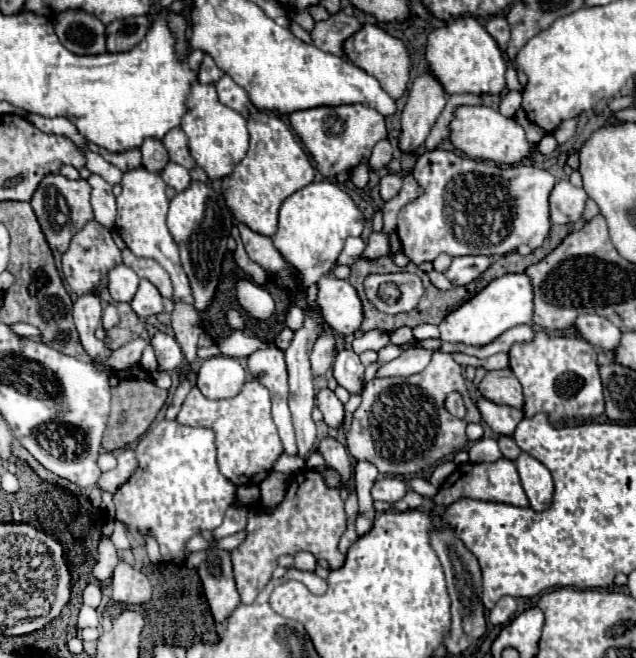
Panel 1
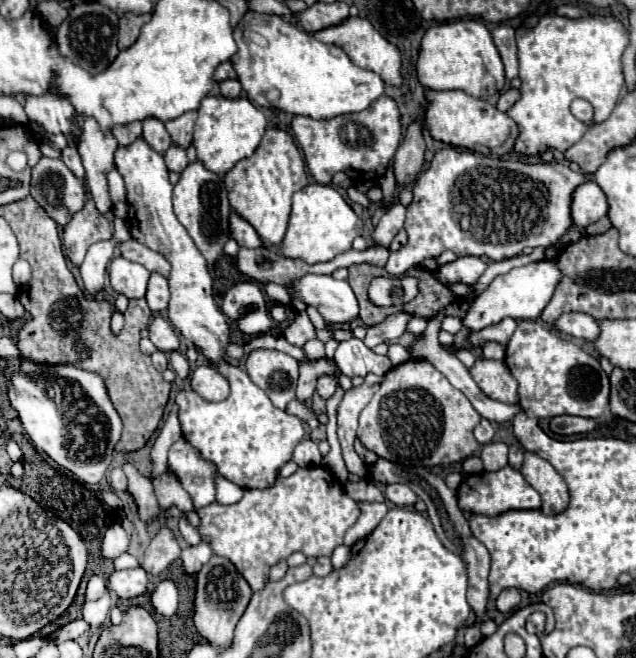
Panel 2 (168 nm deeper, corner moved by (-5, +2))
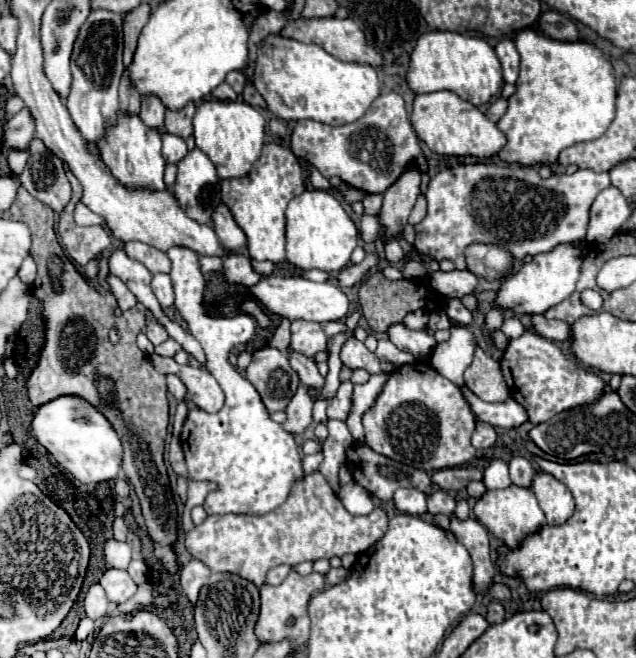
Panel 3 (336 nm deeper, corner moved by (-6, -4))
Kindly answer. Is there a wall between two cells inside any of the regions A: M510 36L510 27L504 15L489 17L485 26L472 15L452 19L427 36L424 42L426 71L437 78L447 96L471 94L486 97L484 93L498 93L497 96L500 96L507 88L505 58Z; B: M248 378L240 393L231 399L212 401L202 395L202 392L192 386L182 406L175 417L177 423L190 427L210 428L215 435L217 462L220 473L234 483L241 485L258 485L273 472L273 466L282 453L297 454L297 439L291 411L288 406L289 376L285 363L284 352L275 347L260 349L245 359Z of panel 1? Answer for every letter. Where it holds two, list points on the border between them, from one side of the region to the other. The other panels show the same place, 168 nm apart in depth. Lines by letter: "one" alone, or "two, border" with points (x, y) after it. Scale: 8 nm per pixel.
A: two, border (485, 26), (485, 30), (505, 55)
B: two, border (248, 377), (250, 376), (257, 380), (269, 393), (271, 418), (285, 452)

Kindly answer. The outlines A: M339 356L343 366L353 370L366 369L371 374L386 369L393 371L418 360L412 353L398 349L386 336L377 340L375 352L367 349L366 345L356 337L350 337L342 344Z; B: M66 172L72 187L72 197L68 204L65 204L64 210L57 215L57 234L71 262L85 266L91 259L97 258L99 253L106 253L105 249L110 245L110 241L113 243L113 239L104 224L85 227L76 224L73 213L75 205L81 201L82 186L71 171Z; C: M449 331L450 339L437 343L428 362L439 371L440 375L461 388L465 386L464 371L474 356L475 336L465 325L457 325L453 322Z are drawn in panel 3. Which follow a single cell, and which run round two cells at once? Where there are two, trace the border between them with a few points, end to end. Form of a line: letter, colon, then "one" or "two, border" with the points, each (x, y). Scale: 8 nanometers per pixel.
A: two, border (375, 352), (379, 358), (395, 367)
B: one
C: one

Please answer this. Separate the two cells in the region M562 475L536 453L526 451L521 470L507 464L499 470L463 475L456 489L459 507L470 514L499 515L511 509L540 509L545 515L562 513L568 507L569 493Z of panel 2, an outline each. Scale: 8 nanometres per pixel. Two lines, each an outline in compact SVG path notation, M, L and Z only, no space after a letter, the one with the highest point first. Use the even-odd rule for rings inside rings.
M526 451L520 472L527 483L541 496L541 512L545 515L562 513L568 507L569 493L562 475L536 453Z
M507 464L499 470L483 471L463 475L459 487L456 489L456 501L459 507L470 514L499 515L511 509L540 509L541 496L529 483L520 470Z

